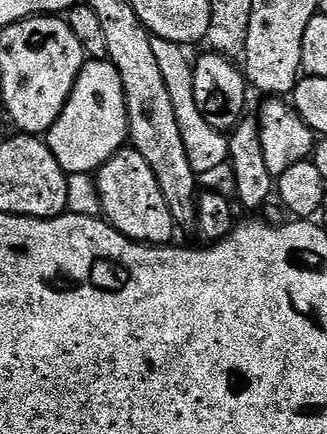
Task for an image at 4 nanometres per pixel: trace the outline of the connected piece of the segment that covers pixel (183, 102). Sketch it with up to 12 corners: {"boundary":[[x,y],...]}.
{"boundary":[[153,37],[179,132],[200,176],[229,162],[226,131],[195,104],[186,47]]}

